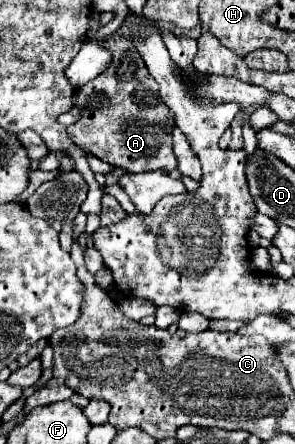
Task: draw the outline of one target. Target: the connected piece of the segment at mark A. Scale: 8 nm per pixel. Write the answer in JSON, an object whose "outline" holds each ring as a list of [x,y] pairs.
{"outline":[[[112,34],[100,44],[112,52],[114,60],[106,72],[74,92],[74,104],[82,116],[66,128],[68,138],[88,154],[120,166],[126,172],[160,170],[166,174],[174,170],[178,166],[172,150],[172,130],[176,122],[168,120],[170,110],[160,102],[158,82],[148,74],[144,60],[128,38]]]}

